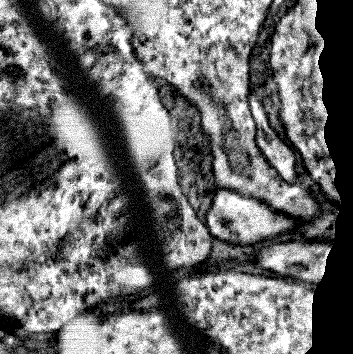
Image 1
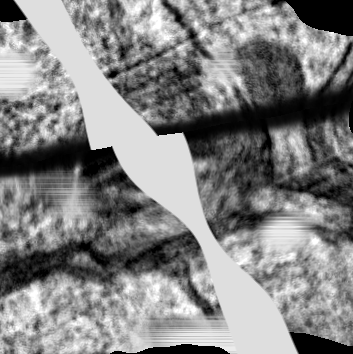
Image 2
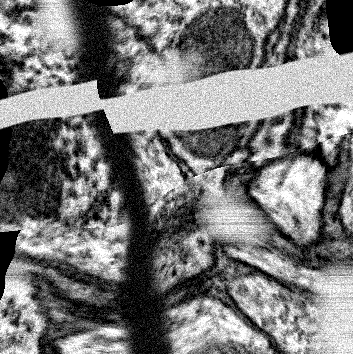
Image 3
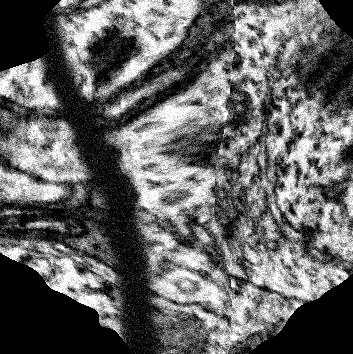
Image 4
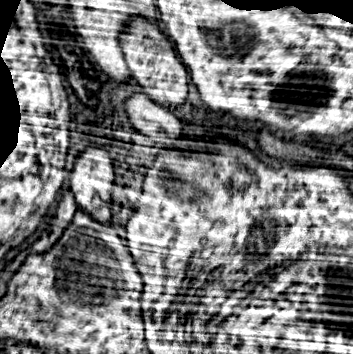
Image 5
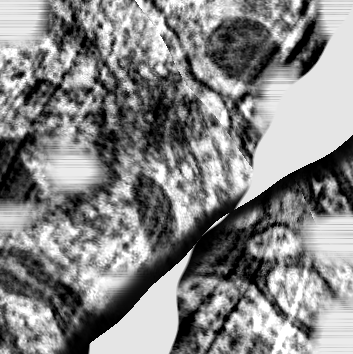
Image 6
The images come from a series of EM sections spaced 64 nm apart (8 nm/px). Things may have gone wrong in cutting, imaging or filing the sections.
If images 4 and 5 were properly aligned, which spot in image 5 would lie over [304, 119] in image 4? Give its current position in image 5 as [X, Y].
[292, 301]

